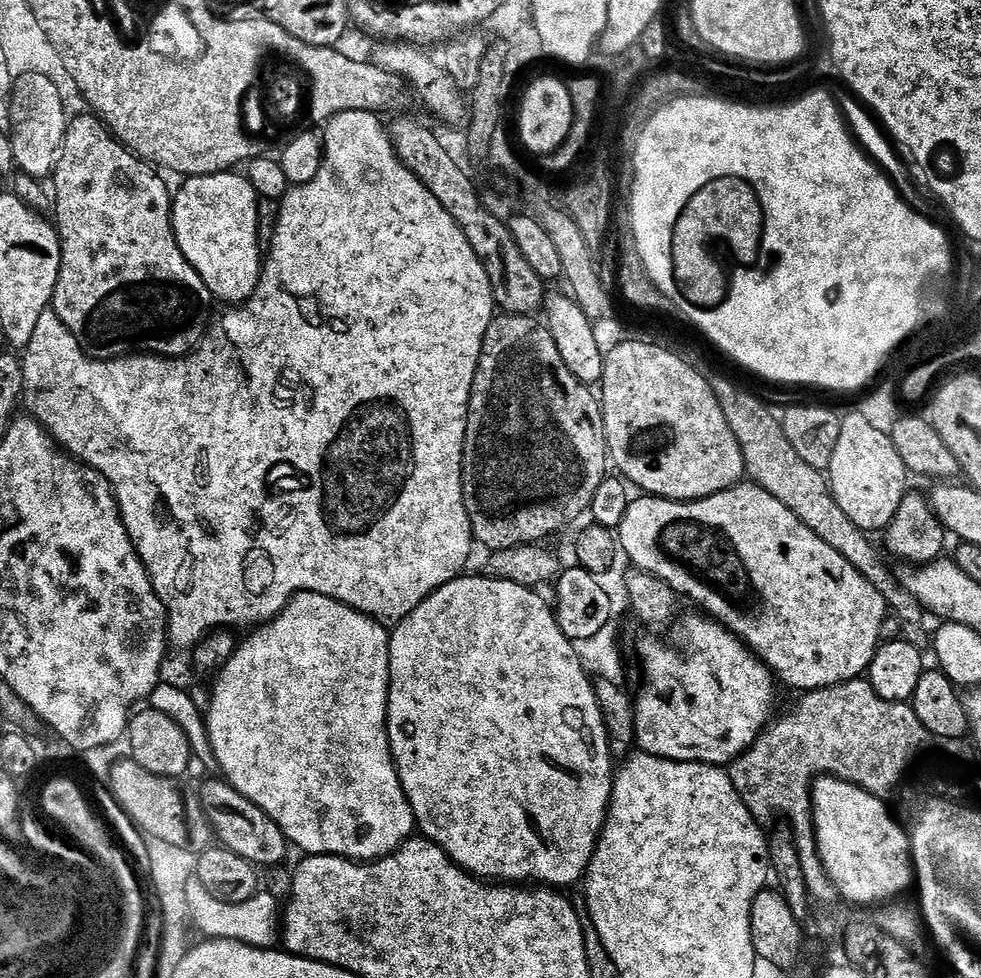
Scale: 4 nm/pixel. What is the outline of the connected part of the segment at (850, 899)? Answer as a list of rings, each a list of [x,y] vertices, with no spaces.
[[[817,776],[810,789],[810,805],[812,814],[812,831],[815,833],[816,853],[833,891],[841,901],[848,904],[861,904],[868,908],[871,904],[884,906],[895,896],[903,894],[914,884],[912,853],[908,843],[908,834],[903,823],[892,820],[888,808],[881,797],[862,790],[856,784],[839,780],[837,776]]]

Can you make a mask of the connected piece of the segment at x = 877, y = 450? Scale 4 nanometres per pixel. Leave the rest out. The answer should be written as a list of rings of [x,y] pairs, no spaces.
[[[861,414],[844,416],[840,421],[838,440],[834,442],[834,454],[830,454],[830,466],[826,470],[828,489],[833,496],[834,502],[842,508],[842,511],[854,526],[865,534],[883,533],[888,523],[898,512],[899,503],[909,487],[910,473],[904,468],[903,462],[898,456],[891,435],[876,429]]]

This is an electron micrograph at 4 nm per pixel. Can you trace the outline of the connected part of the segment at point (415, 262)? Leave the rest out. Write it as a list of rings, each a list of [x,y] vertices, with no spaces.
[[[339,112],[333,120],[328,121],[322,132],[324,156],[321,158],[321,168],[314,175],[312,181],[305,184],[289,187],[282,200],[279,201],[280,213],[276,216],[276,229],[272,232],[272,249],[267,249],[262,260],[260,280],[257,288],[247,303],[229,307],[220,317],[213,319],[207,328],[203,340],[197,345],[195,351],[179,359],[168,359],[165,356],[150,356],[147,354],[131,354],[118,356],[115,360],[93,360],[81,350],[79,342],[66,330],[66,326],[58,318],[54,311],[46,311],[42,318],[38,318],[38,326],[34,329],[34,338],[30,338],[30,346],[22,349],[22,367],[24,373],[24,388],[22,404],[28,407],[27,415],[37,420],[43,426],[45,432],[63,448],[69,456],[81,463],[100,472],[110,482],[112,493],[116,496],[116,505],[120,508],[120,516],[124,519],[124,525],[128,531],[128,537],[132,539],[133,546],[140,556],[140,561],[146,566],[148,577],[152,579],[152,585],[156,596],[162,602],[162,606],[168,611],[168,638],[173,649],[185,648],[191,650],[213,630],[237,630],[236,628],[255,629],[261,624],[273,620],[288,601],[300,592],[313,592],[340,600],[346,606],[358,610],[363,616],[371,616],[378,624],[395,626],[401,620],[405,620],[423,600],[432,592],[436,592],[444,584],[449,584],[457,576],[465,571],[468,559],[472,556],[474,541],[472,539],[472,527],[470,518],[466,514],[464,505],[464,491],[462,490],[462,466],[464,465],[464,439],[466,438],[466,422],[468,421],[468,406],[472,397],[472,383],[478,370],[478,362],[482,354],[482,346],[486,338],[486,330],[490,322],[495,319],[496,305],[494,303],[493,290],[490,278],[484,269],[470,243],[462,234],[462,230],[455,224],[450,213],[439,205],[430,190],[426,188],[403,165],[396,156],[389,140],[385,121],[374,112]]]

